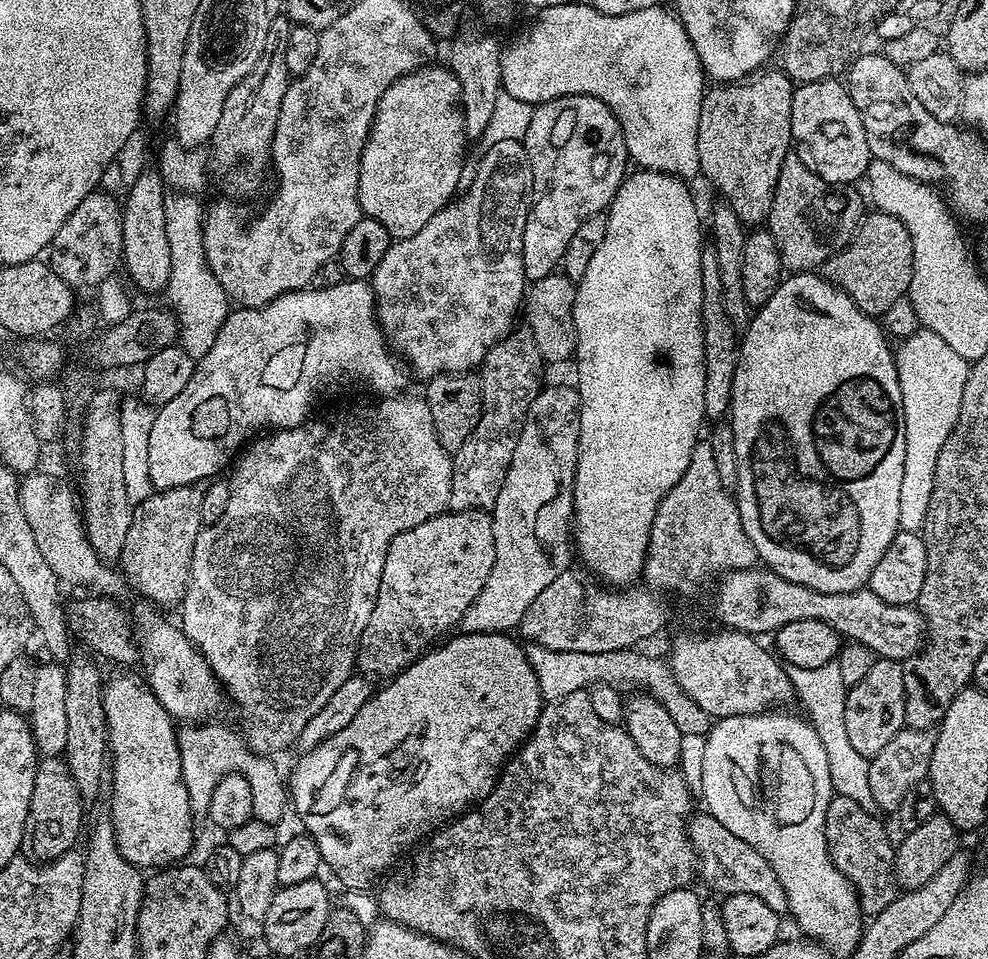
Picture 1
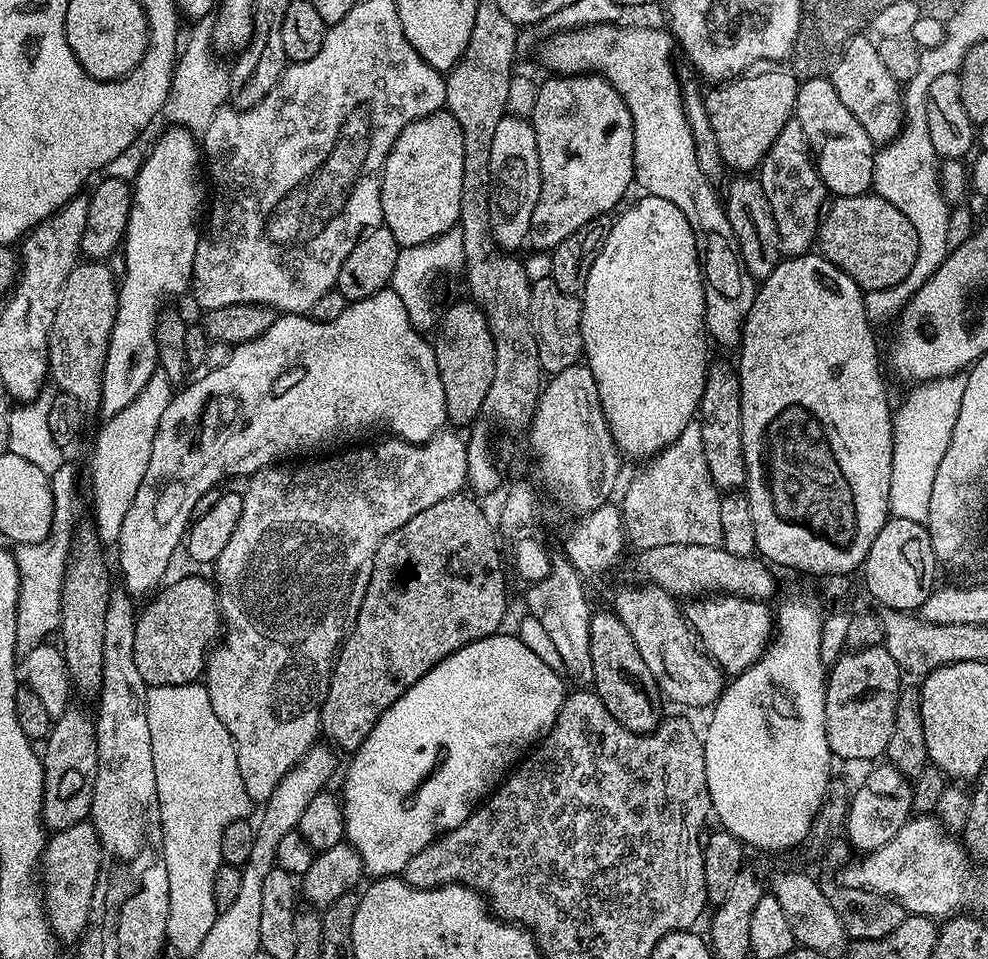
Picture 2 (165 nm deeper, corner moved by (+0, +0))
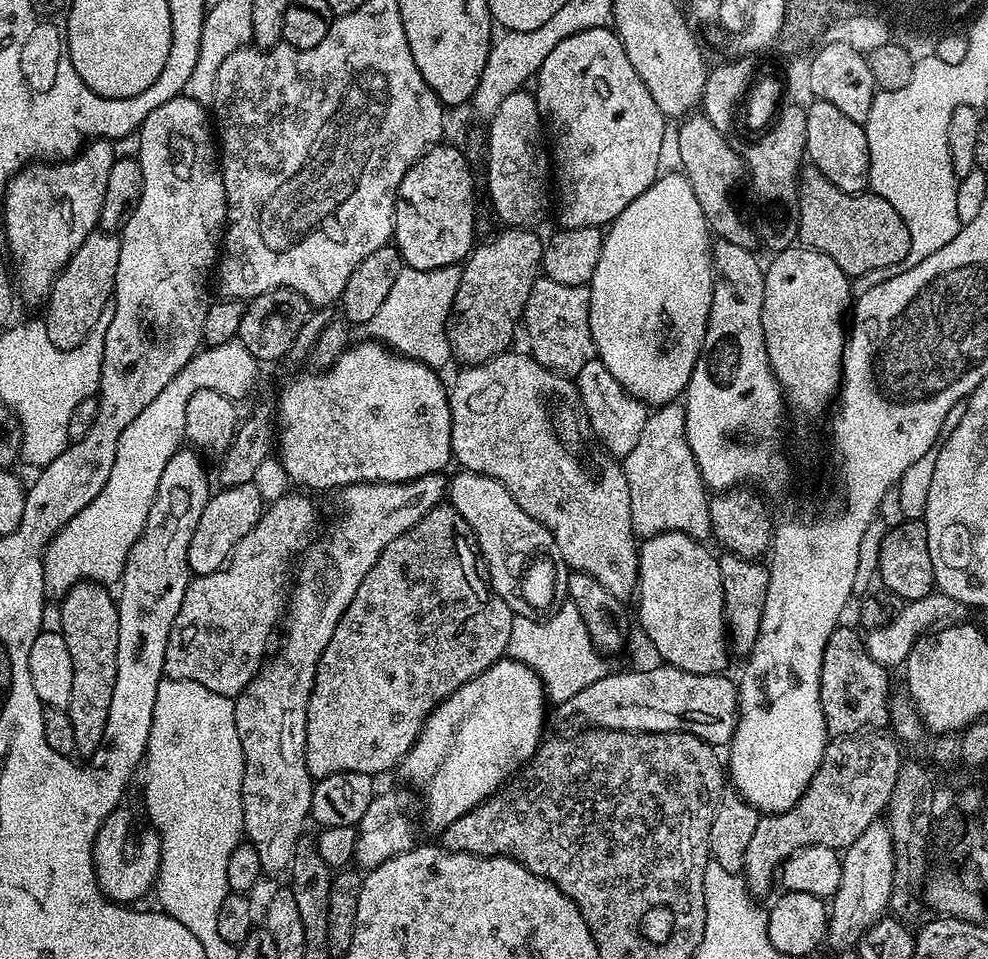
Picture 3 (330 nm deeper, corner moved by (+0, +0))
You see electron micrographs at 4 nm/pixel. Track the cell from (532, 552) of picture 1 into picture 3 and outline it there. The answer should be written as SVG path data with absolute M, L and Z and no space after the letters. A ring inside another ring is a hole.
M599 358L586 362L582 370L574 373L574 383L590 420L590 426L604 450L617 458L628 456L642 434L642 426L646 426L650 415L649 409L623 388L618 378L614 378L614 374L606 370L606 366Z

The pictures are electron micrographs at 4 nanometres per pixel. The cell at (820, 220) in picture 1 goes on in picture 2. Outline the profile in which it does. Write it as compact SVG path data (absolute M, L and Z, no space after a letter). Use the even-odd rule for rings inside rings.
M790 119L778 130L774 146L764 156L758 169L762 190L766 190L766 202L774 214L774 226L778 226L778 242L785 257L802 256L817 243L820 222L826 211L826 189L816 173L815 163L804 143L804 135L797 120Z

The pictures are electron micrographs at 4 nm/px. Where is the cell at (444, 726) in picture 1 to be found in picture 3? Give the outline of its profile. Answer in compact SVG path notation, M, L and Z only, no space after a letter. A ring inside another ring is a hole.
M505 658L494 662L494 666L482 670L482 674L478 674L473 680L466 682L458 690L454 690L449 696L444 697L444 699L429 712L428 718L420 730L420 736L402 761L402 769L404 768L405 778L408 779L410 783L417 784L417 786L420 787L420 792L424 795L425 802L428 803L428 824L430 827L436 828L435 830L443 830L446 826L450 826L450 822L462 818L462 814L466 814L472 808L477 808L483 800L488 799L489 796L500 791L505 781L513 774L519 772L520 769L532 759L532 755L536 753L536 749L540 747L542 737L545 735L545 733L543 734L544 724L546 728L544 704L546 705L544 687L538 678L538 674L534 674L534 670L530 670L530 666L526 666L522 662Z

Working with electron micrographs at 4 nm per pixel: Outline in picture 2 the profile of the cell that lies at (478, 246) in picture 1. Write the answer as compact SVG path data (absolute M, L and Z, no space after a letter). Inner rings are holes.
M505 114L494 129L494 142L490 145L490 170L492 193L490 194L490 226L492 237L505 250L516 250L527 241L530 230L530 214L538 206L540 193L540 163L538 142L527 119Z

